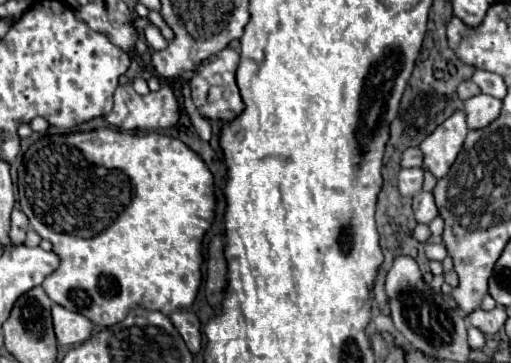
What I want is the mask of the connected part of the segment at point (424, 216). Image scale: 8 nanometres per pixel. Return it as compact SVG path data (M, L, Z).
M418 192L412 198L412 208L414 208L416 220L422 224L430 224L438 216L438 208L434 204L432 192Z

